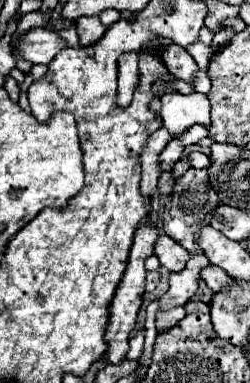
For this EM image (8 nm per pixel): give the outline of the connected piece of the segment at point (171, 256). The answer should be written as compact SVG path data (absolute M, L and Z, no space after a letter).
M161 235L161 237L157 239L157 243L155 243L155 255L159 257L161 265L167 267L167 269L173 271L173 273L183 271L187 259L191 257L189 251L185 251L179 243L175 243L175 241L173 241L171 237L167 237L167 235Z

